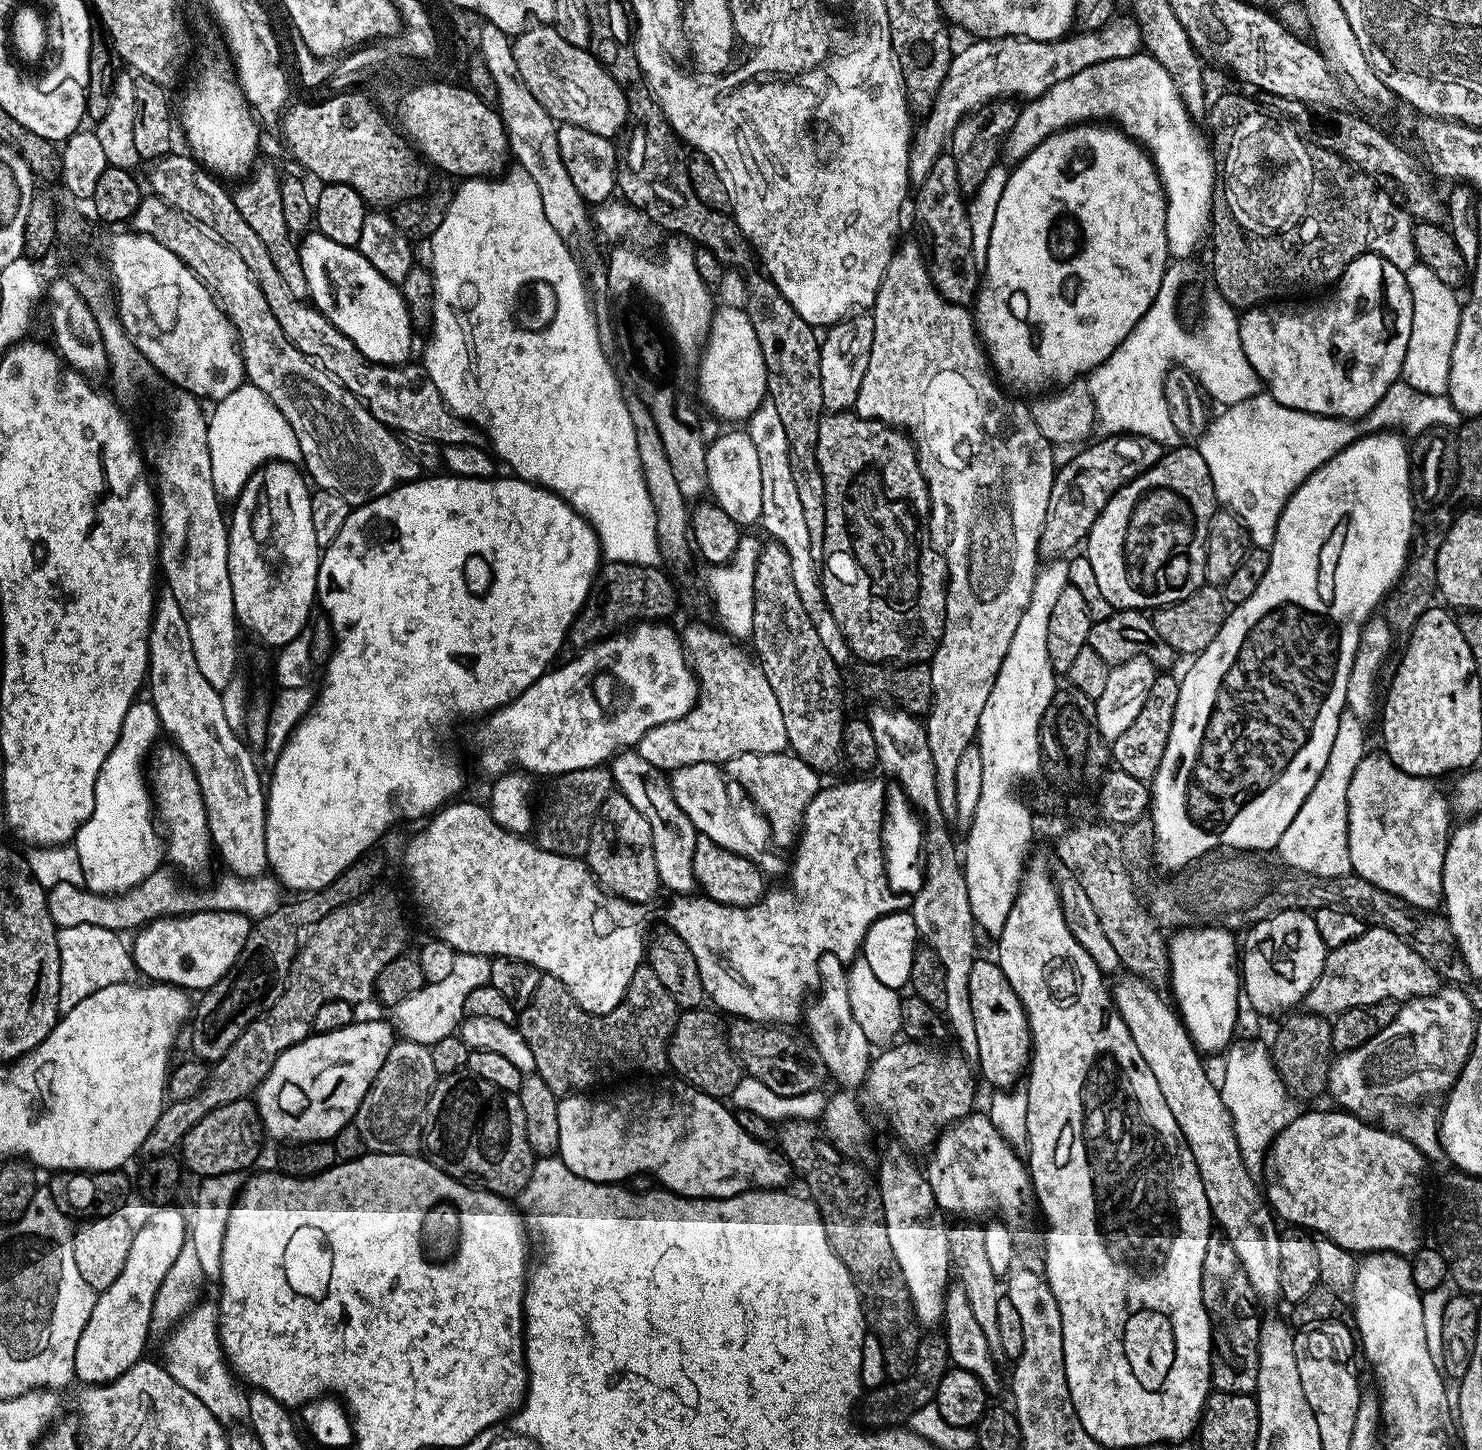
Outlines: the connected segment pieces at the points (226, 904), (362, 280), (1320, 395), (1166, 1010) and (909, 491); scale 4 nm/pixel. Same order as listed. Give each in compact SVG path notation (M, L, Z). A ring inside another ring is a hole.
M161 866L154 870L154 874L150 874L150 878L138 882L138 886L110 896L91 892L85 887L79 888L73 883L60 882L47 889L46 906L57 929L66 926L102 926L111 932L124 934L127 933L127 928L138 930L162 917L182 916L185 913L206 910L238 911L248 917L259 918L270 914L282 900L282 885L272 874L247 878L224 874L213 888L204 888L201 892L187 888L179 878L181 879L171 867Z
M326 239L319 241L316 252L307 253L306 286L311 303L326 319L337 328L370 362L375 364L402 364L409 359L412 352L412 319L408 313L408 307L404 301L404 295L400 293L399 287L383 277L363 257L357 247L347 248L338 242L330 242Z
M1371 250L1346 266L1334 285L1334 291L1332 301L1317 316L1314 305L1296 305L1296 302L1272 302L1247 309L1240 316L1242 350L1246 350L1250 366L1254 366L1266 385L1267 395L1282 402L1282 406L1356 422L1374 410L1382 394L1401 379L1414 306L1407 275Z
M1124 974L1120 981L1111 985L1112 1000L1116 1003L1122 1022L1130 1030L1130 1038L1134 1038L1134 1046L1146 1058L1146 1066L1150 1066L1150 1074L1158 1082L1158 1090L1162 1090L1162 1098L1166 1098L1166 1106L1170 1106L1170 1114L1174 1114L1174 1122L1178 1122L1180 1133L1188 1143L1190 1154L1194 1154L1194 1162L1198 1166L1198 1174L1202 1178L1202 1186L1206 1190L1206 1202L1210 1202L1212 1219L1218 1225L1219 1231L1234 1246L1246 1274L1250 1278L1252 1288L1261 1301L1279 1297L1280 1283L1278 1282L1278 1242L1280 1232L1276 1228L1277 1221L1266 1199L1265 1193L1256 1185L1257 1177L1248 1171L1246 1162L1242 1162L1242 1150L1238 1150L1238 1138L1234 1134L1234 1126L1230 1114L1220 1097L1217 1081L1208 1077L1204 1069L1202 1053L1196 1043L1184 1029L1177 1009L1160 997L1161 993L1140 976Z
M852 410L824 414L818 426L816 457L826 482L824 600L846 638L849 653L860 662L885 666L931 661L946 622L948 567L926 526L932 503L912 437L881 420L857 416Z

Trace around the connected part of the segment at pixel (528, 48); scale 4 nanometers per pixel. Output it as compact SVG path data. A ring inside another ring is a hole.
M529 26L512 40L512 53L522 82L528 87L530 94L538 98L546 114L550 114L553 120L582 126L586 130L594 130L594 134L609 138L616 138L620 131L620 135L625 131L629 118L624 88L614 82L611 74L596 61L588 48L570 46L570 42L566 42L566 38L562 38L562 34L558 34L554 26Z

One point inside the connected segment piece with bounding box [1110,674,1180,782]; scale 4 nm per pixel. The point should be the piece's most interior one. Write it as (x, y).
(1138, 751)

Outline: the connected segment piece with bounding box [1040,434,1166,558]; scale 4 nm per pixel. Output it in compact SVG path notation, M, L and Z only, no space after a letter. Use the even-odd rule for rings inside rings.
M1112 434L1100 439L1104 440L1098 441L1097 444L1089 443L1080 450L1085 452L1078 453L1073 460L1057 467L1050 490L1050 506L1046 510L1046 522L1040 535L1041 557L1063 557L1073 551L1071 548L1079 540L1080 543L1087 541L1088 531L1092 529L1112 495L1154 467L1166 451L1164 445L1158 441L1139 434Z

